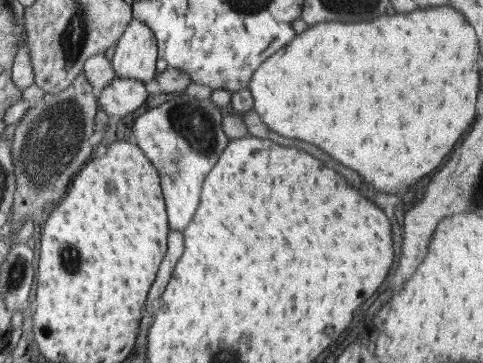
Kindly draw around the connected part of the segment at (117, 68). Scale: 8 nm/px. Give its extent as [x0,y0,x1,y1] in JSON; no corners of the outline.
[111,19,157,84]

